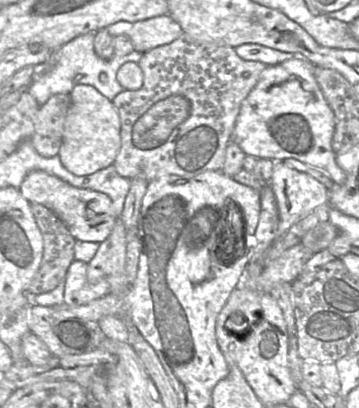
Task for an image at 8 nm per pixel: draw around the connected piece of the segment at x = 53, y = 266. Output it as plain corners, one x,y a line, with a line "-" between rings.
31,203
31,211
43,239
42,261
29,286
29,293
36,295
53,290
64,280
69,266
75,260
76,239
49,208

